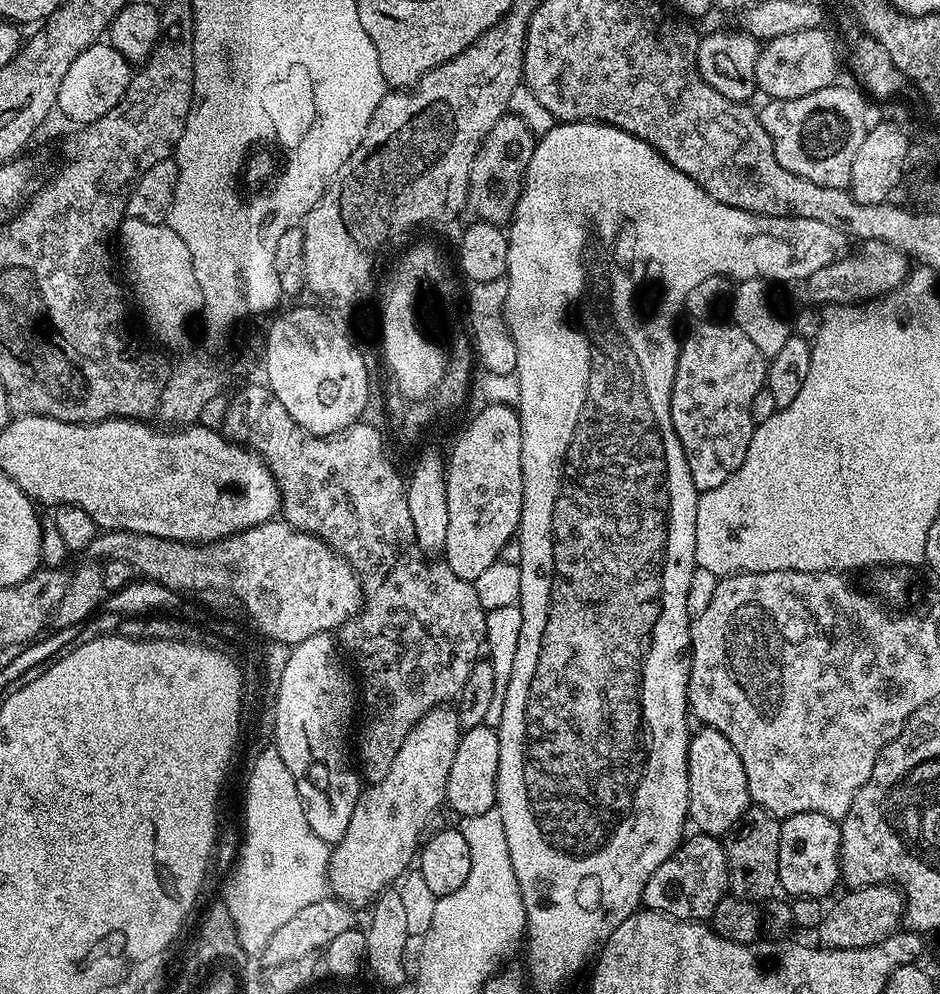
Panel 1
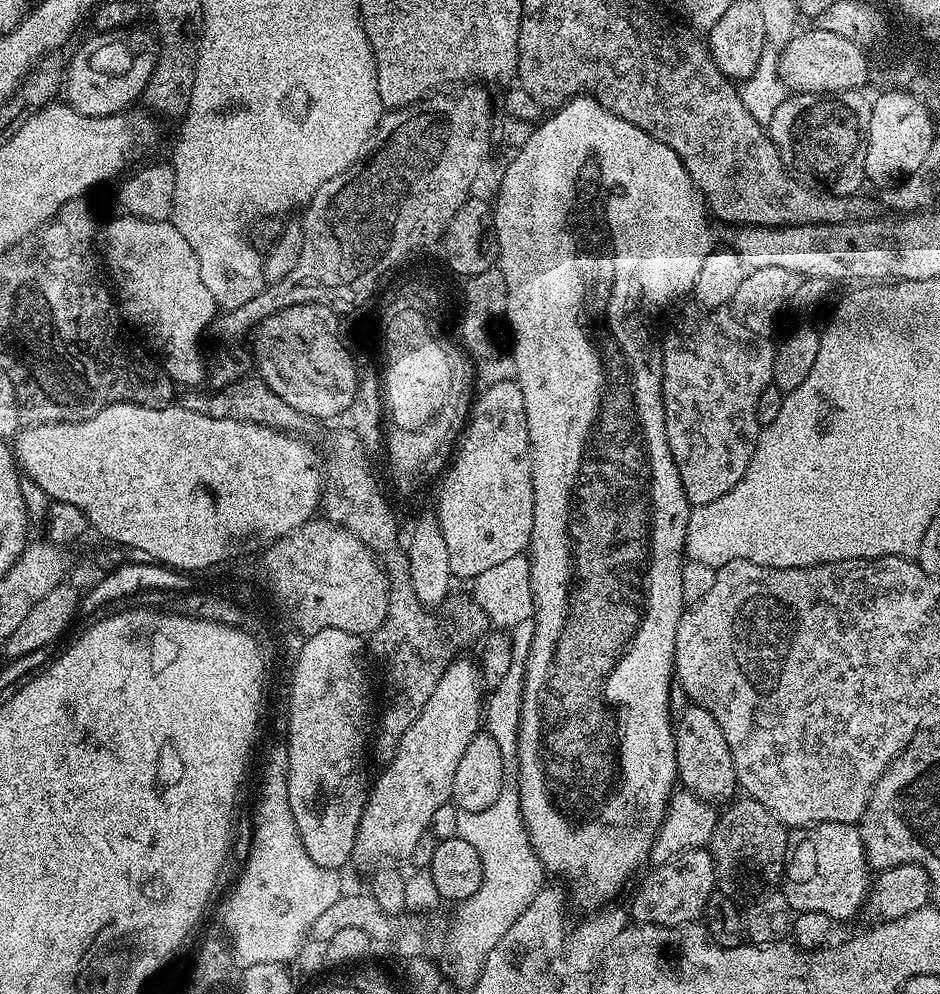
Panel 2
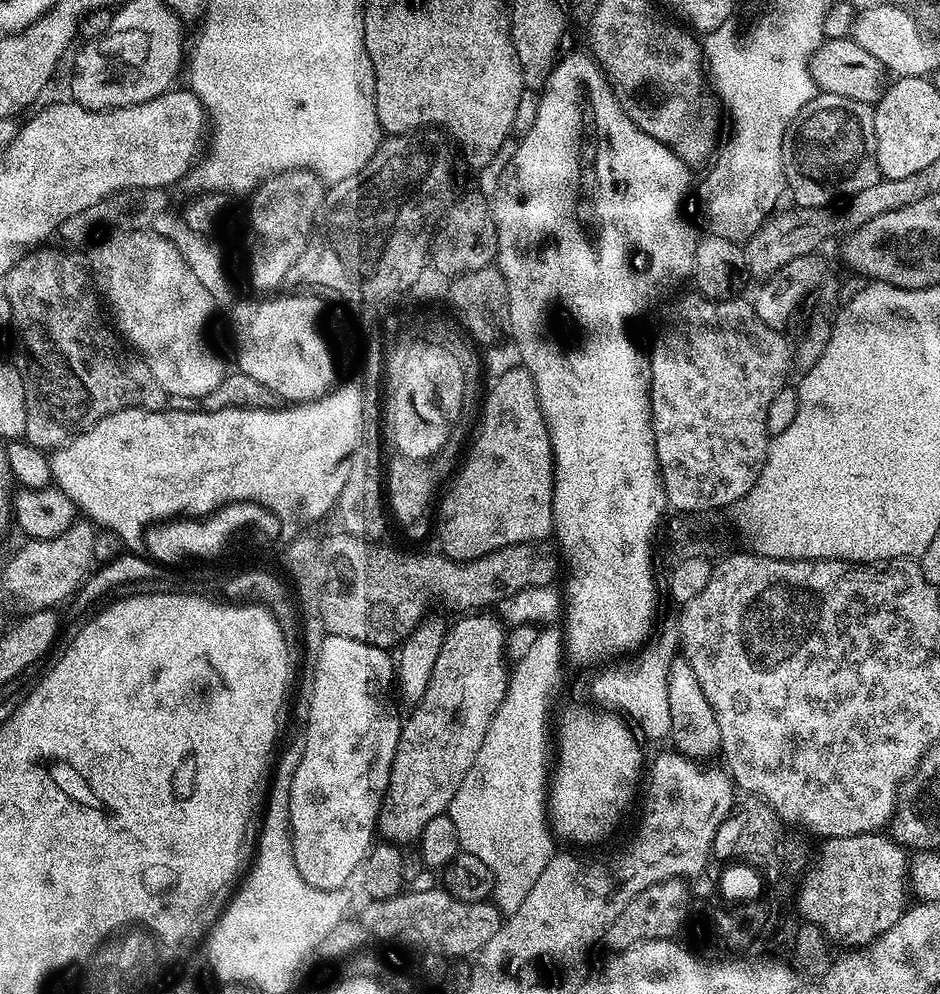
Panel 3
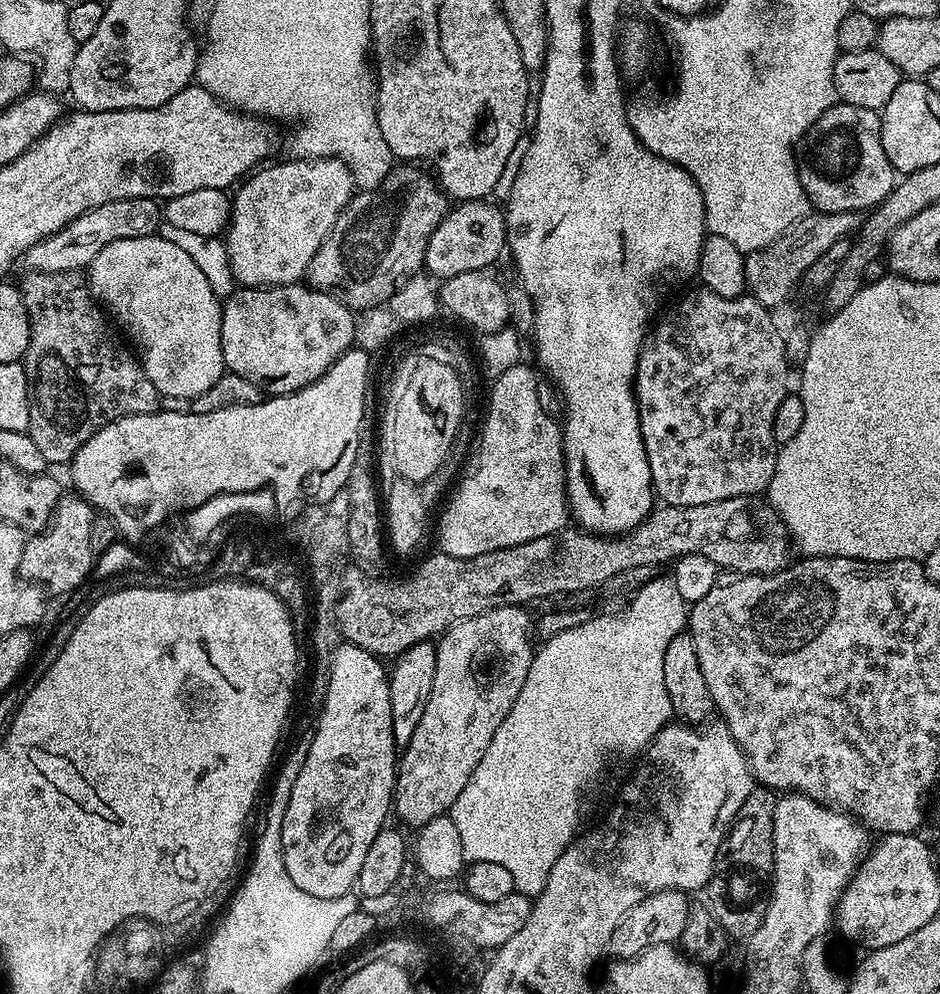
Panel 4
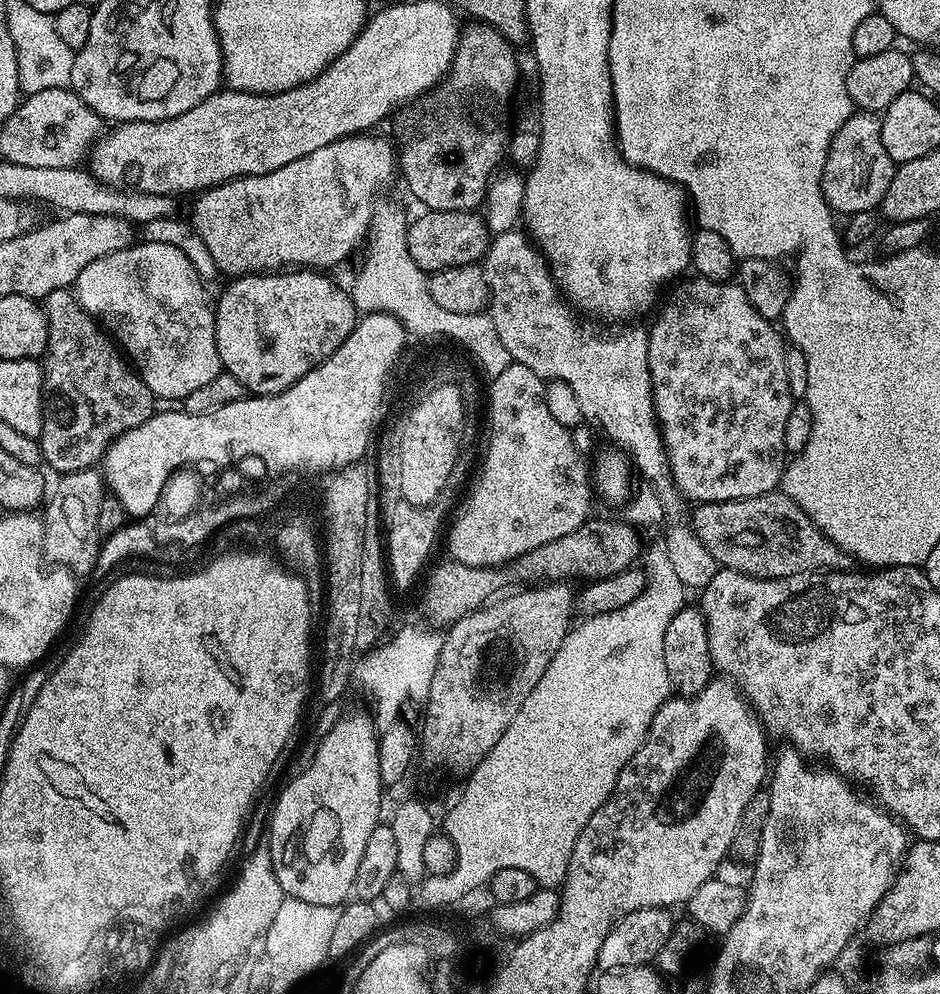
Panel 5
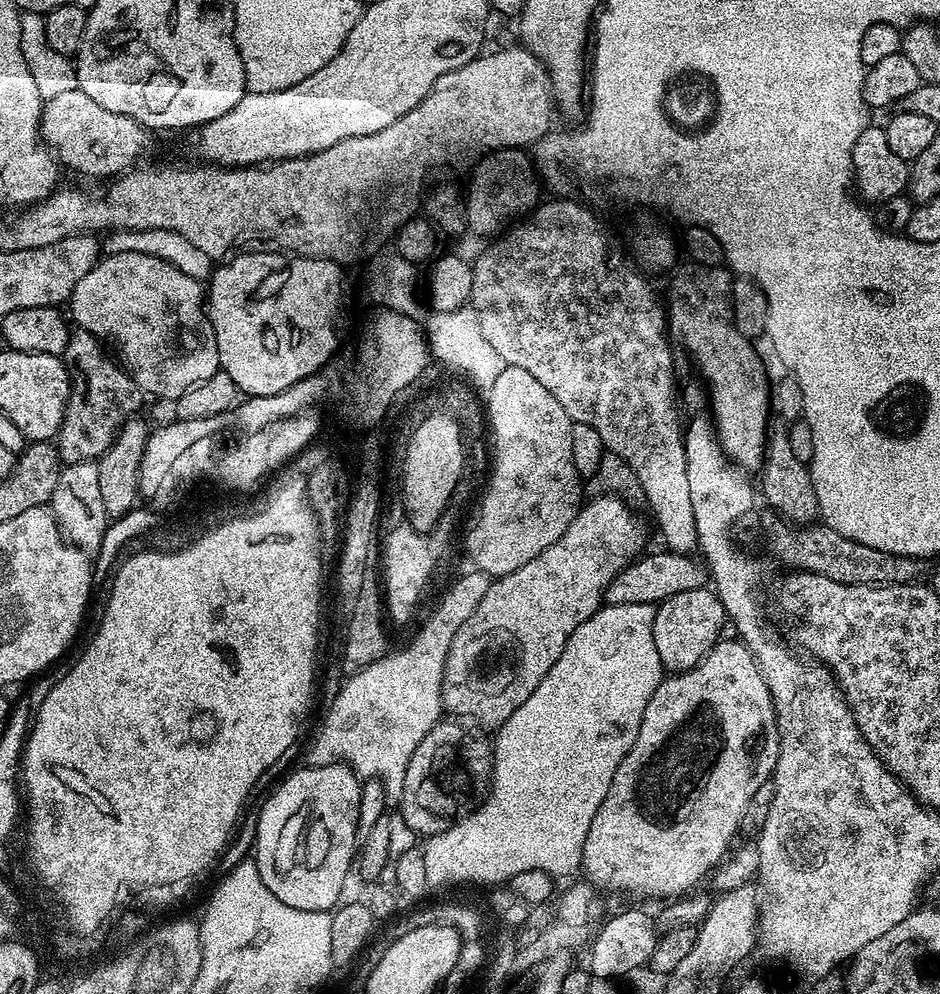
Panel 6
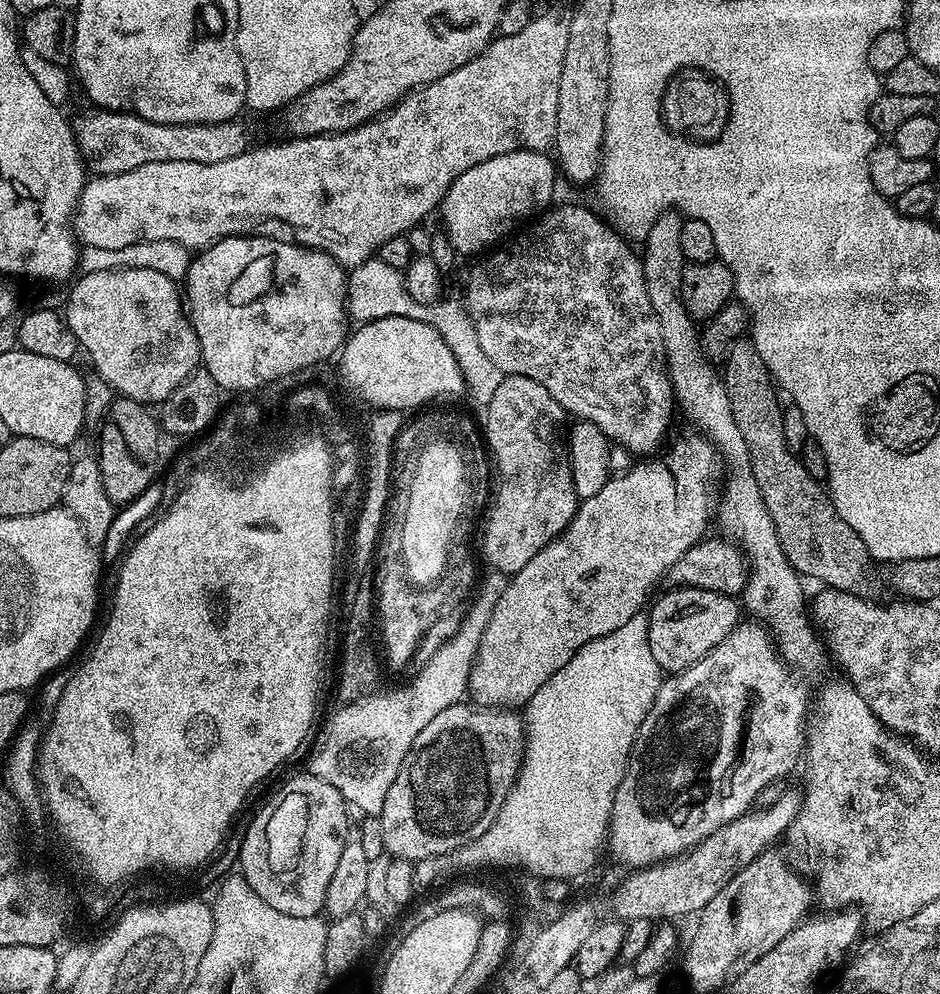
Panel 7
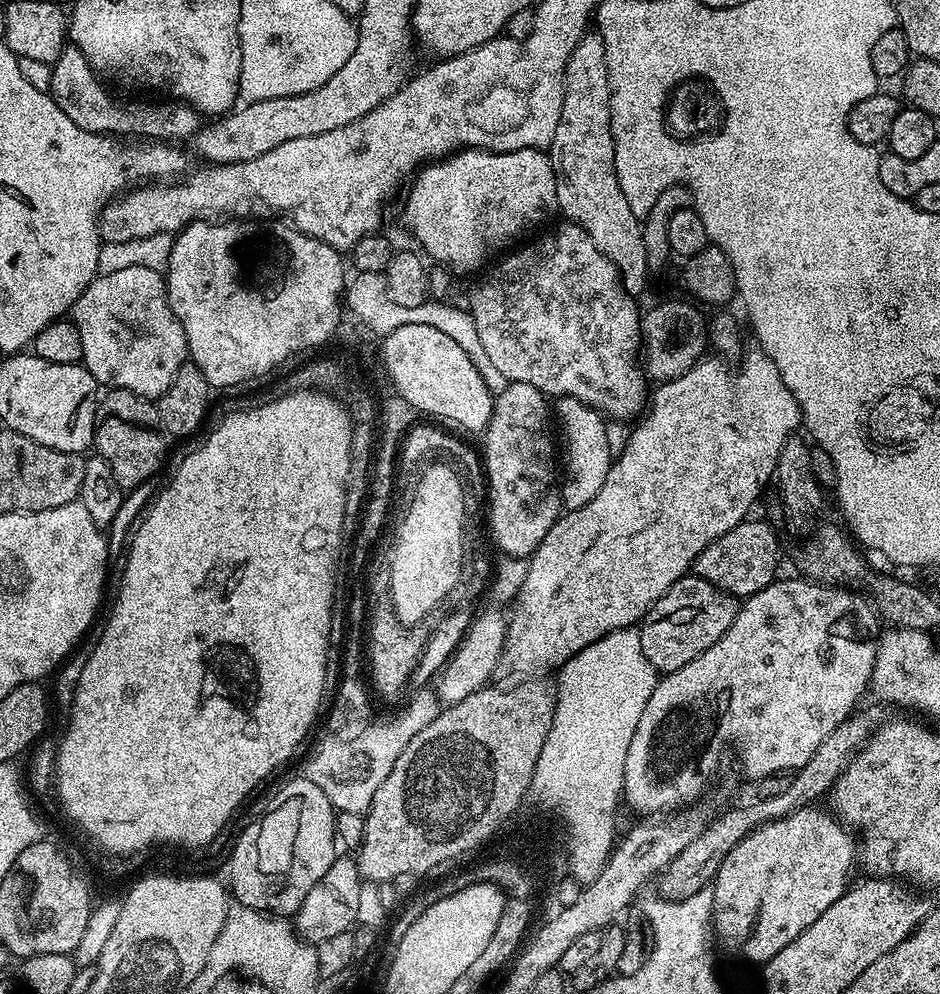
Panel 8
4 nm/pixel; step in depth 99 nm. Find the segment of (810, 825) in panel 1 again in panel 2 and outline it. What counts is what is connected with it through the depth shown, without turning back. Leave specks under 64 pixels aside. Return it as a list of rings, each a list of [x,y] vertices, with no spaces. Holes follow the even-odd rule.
[[[822,822],[808,828],[793,828],[788,833],[788,849],[782,895],[793,913],[826,914],[833,922],[852,920],[861,915],[870,887],[870,869],[864,856],[864,843],[856,824]]]

